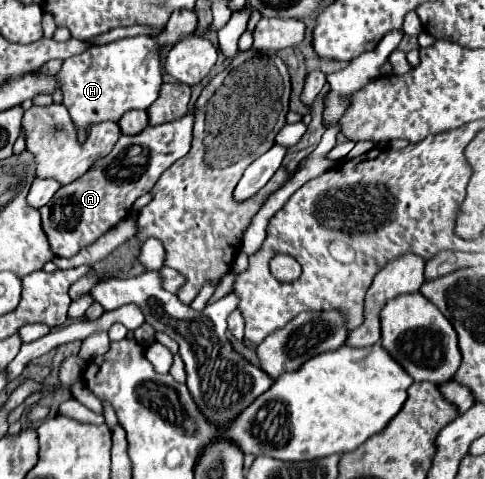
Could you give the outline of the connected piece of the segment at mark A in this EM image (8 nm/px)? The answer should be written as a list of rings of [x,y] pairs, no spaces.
[[[187,114],[181,120],[163,126],[149,126],[137,136],[121,136],[115,148],[101,158],[87,176],[63,186],[49,204],[39,208],[51,250],[61,258],[71,258],[125,220],[133,202],[151,192],[159,176],[189,152],[191,130],[193,114]]]

